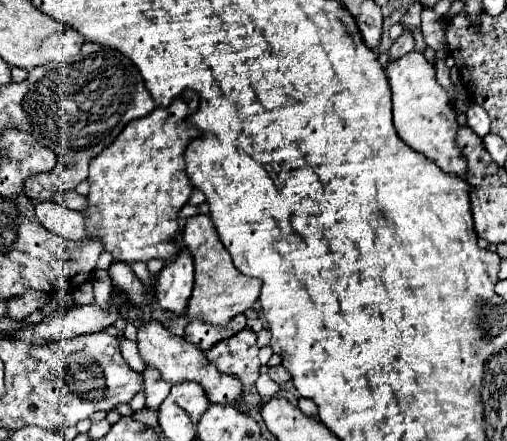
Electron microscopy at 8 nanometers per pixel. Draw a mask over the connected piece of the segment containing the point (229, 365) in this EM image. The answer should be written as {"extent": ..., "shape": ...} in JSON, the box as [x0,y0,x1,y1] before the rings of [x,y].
{"extent":[205,327,261,407],"shape":[[[245,327],[243,331],[235,333],[229,339],[223,339],[215,343],[211,349],[205,351],[205,357],[209,363],[213,363],[221,373],[235,375],[243,383],[241,399],[237,401],[239,405],[249,405],[249,407],[259,407],[261,405],[261,395],[255,391],[255,381],[259,377],[259,359],[257,359],[257,335]]]}

